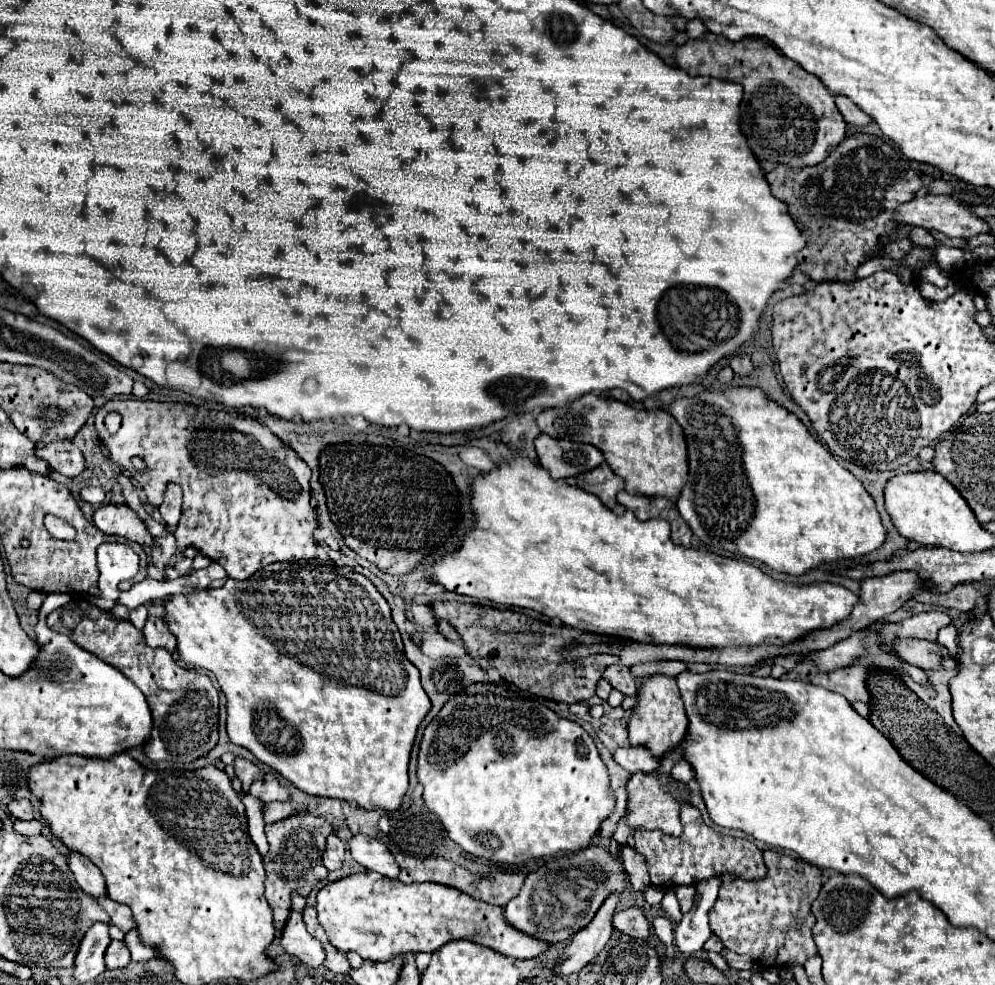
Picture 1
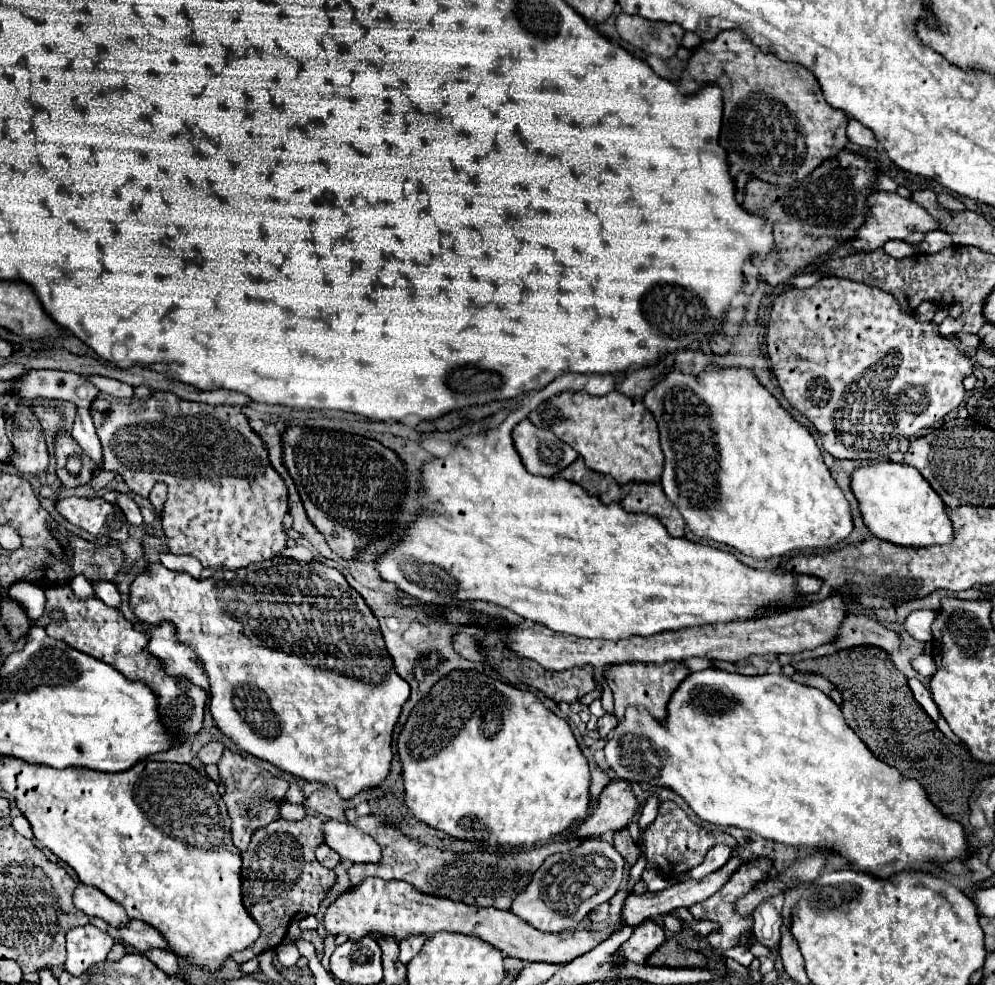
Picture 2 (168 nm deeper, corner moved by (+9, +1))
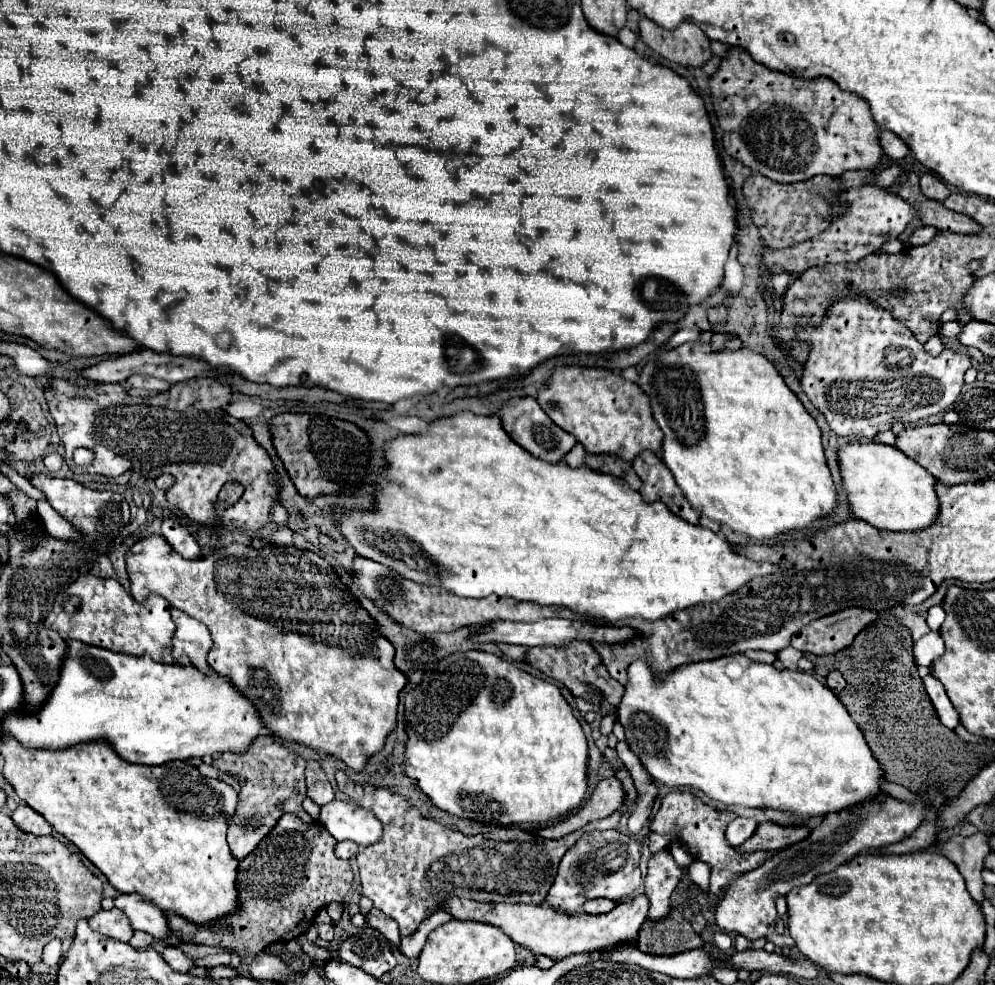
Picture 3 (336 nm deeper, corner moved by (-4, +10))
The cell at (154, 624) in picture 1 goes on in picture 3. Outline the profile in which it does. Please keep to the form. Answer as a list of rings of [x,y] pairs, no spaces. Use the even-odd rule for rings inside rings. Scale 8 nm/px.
[[[172,609],[172,619],[176,623],[174,647],[172,647],[174,659],[180,661],[182,657],[186,657],[202,673],[212,671],[206,661],[206,657],[212,649],[212,639],[210,639],[208,629],[204,627],[204,623],[192,619],[190,615],[184,615],[178,609]]]

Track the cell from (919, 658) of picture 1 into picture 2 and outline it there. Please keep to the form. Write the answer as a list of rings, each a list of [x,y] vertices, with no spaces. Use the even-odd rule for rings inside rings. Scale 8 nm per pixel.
[[[847,612],[847,618],[843,618],[843,624],[835,632],[835,648],[843,650],[861,644],[879,646],[887,652],[893,652],[899,648],[899,636],[873,618]]]

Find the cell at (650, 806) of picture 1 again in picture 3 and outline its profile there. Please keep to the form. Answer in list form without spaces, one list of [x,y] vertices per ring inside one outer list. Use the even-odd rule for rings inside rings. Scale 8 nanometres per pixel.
[[[616,777],[604,779],[594,787],[592,797],[578,811],[572,811],[572,815],[568,815],[560,823],[538,829],[536,833],[540,833],[540,837],[546,837],[546,839],[566,837],[568,833],[582,829],[590,821],[604,819],[604,817],[612,815],[614,811],[618,811],[624,805],[624,797],[626,797],[626,793],[624,793],[620,779],[616,779]]]

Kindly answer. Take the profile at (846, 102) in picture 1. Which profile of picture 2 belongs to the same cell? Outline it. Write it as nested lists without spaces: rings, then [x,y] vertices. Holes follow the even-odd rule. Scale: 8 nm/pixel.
[[[849,120],[849,126],[847,126],[847,136],[853,144],[857,146],[863,146],[863,148],[871,148],[871,150],[877,150],[879,144],[875,140],[875,136],[869,132],[869,128],[865,128],[861,122],[857,120]]]

